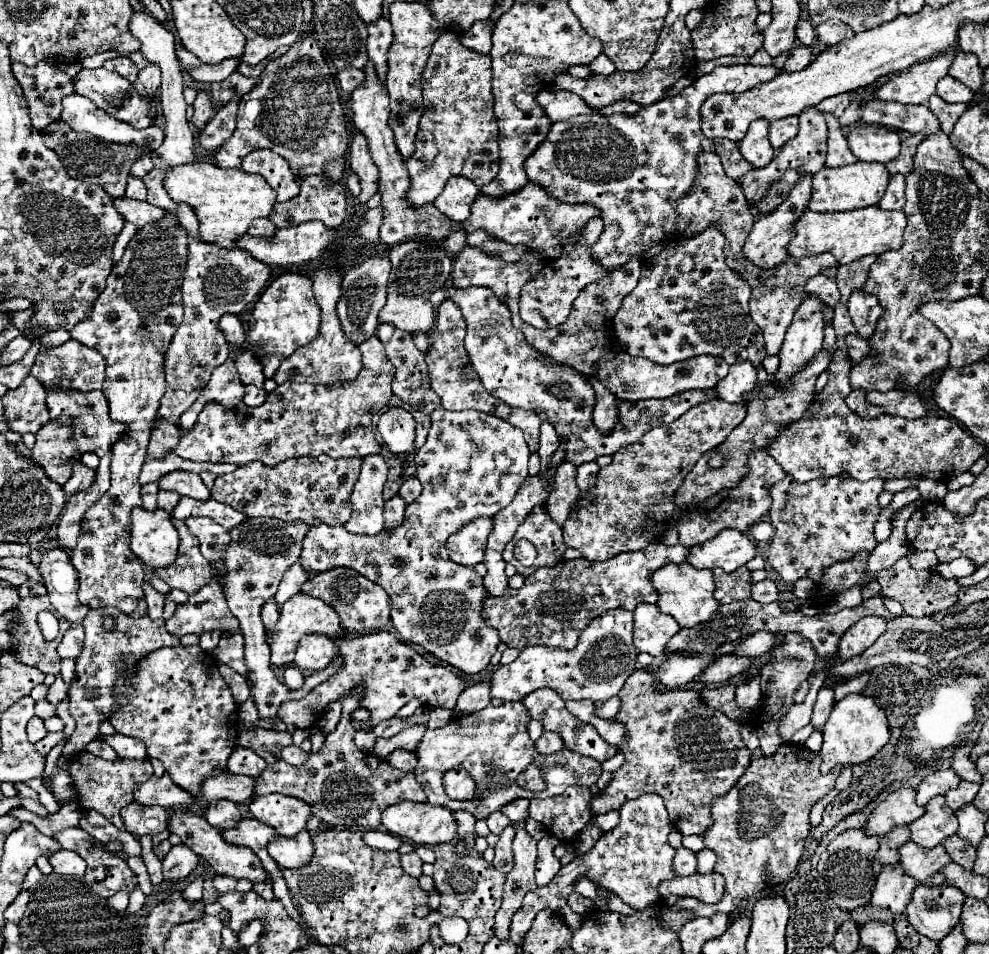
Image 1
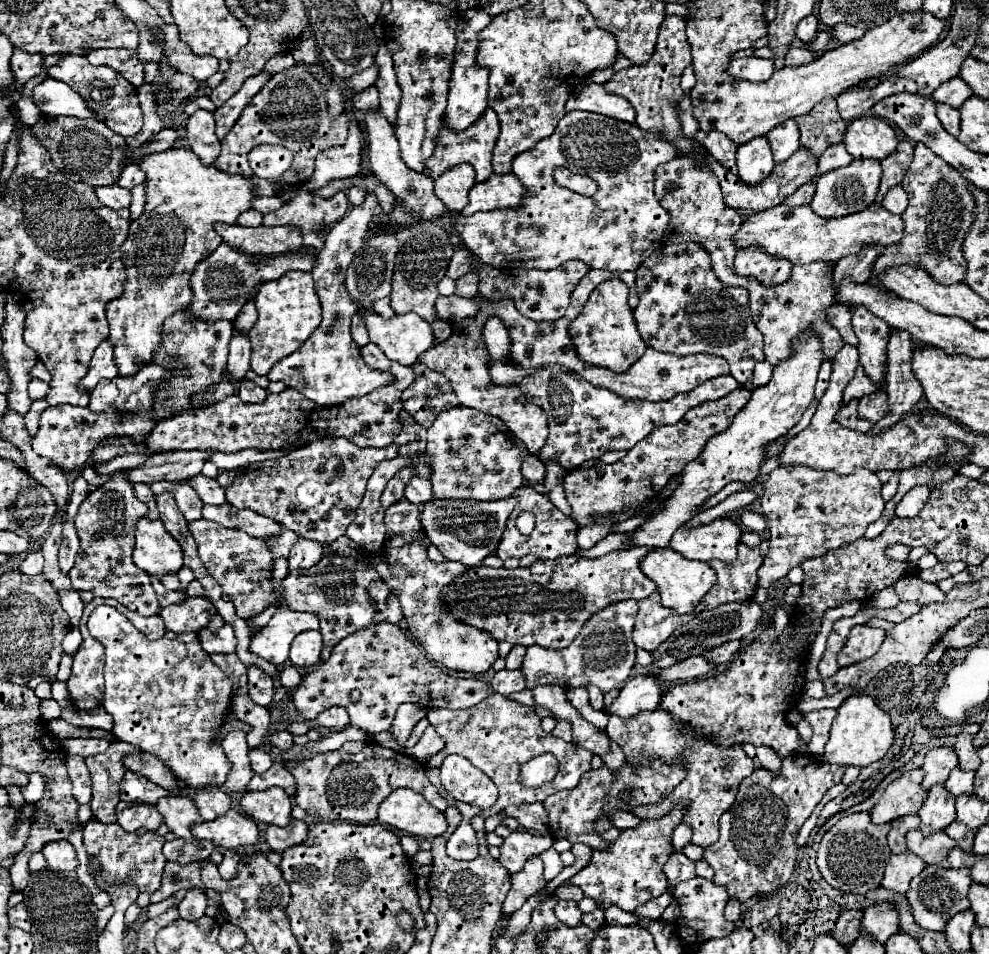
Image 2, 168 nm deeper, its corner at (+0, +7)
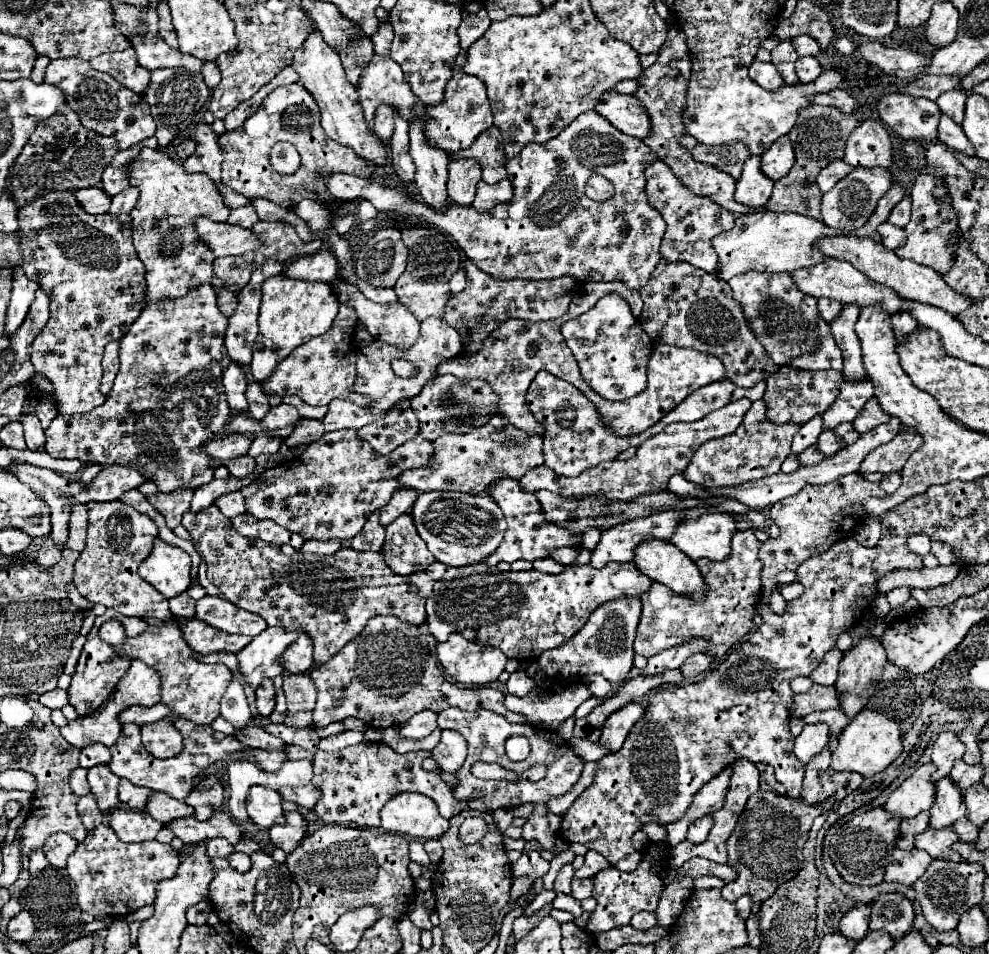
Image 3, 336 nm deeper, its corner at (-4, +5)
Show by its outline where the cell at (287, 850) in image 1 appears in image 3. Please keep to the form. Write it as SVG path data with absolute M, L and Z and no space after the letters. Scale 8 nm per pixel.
M285 812L285 824L277 824L269 828L271 842L283 852L293 852L301 840L307 836L307 822L301 812Z

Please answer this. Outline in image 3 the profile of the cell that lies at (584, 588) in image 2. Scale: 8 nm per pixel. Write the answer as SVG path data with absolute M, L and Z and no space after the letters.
M479 562L461 568L447 568L443 578L433 584L433 592L431 596L427 596L427 626L437 642L445 642L449 634L461 634L463 638L481 646L495 646L503 650L507 658L515 658L519 662L535 662L541 652L557 648L571 636L575 636L587 622L589 614L603 602L623 596L641 596L643 592L649 592L649 588L651 580L643 578L633 562L607 564L601 570L595 570L591 566L565 566L565 570L557 576L537 570L499 572L485 562Z

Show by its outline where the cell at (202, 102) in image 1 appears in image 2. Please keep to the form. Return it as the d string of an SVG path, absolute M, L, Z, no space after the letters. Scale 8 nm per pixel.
M197 110L187 120L187 142L189 148L201 158L203 164L213 164L219 156L221 142L215 136L215 120L209 110Z

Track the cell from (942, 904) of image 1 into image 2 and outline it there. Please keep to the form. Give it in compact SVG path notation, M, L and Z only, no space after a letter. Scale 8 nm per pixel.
M927 866L919 876L911 880L911 886L907 890L907 900L913 910L915 922L933 932L943 932L947 922L957 914L969 910L969 900L967 900L967 890L971 886L971 874L969 868L957 868L957 870L947 870L943 866Z

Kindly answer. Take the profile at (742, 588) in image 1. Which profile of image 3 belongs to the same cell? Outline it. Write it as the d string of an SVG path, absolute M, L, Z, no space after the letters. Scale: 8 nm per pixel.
M743 530L743 532L735 532L733 540L731 540L731 554L729 558L725 558L723 562L711 562L709 558L699 558L695 564L701 570L701 576L705 580L707 586L707 596L705 600L693 600L689 596L681 596L675 594L673 590L665 588L663 584L653 582L651 590L641 594L641 618L639 618L639 626L637 626L637 636L635 636L635 652L649 658L657 652L663 652L667 648L673 648L677 644L683 644L689 638L705 638L713 644L717 644L717 656L725 656L729 652L729 648L733 644L737 644L739 640L743 640L743 636L747 636L753 628L753 614L755 614L755 604L761 600L761 560L757 556L761 548L761 542L755 538L753 530Z

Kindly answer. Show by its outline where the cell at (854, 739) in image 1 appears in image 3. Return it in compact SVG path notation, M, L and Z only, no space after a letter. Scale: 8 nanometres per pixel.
M863 710L841 732L839 744L837 744L833 758L831 758L831 770L835 770L835 772L857 772L857 774L869 778L873 774L883 772L891 762L895 762L899 758L901 752L903 752L903 746L901 746L899 726L891 718L883 716L881 712Z

